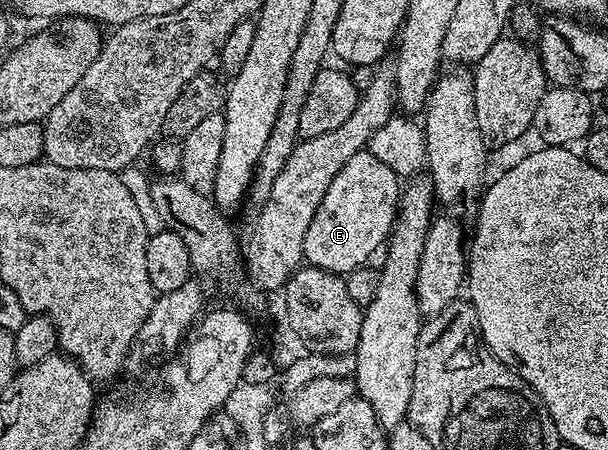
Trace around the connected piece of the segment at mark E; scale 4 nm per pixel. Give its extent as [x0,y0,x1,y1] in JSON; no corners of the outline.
[305,151,401,275]

